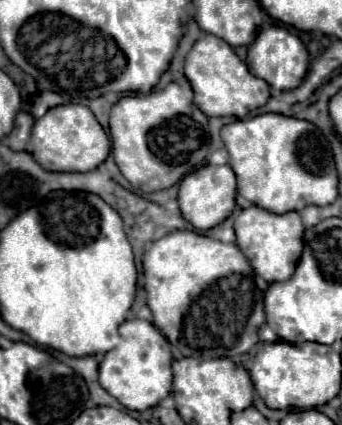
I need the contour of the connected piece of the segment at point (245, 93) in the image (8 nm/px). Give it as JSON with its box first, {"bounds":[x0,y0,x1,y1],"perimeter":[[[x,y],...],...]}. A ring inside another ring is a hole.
{"bounds":[186,34,270,118],"perimeter":[[[204,34],[186,54],[186,78],[192,84],[194,102],[206,116],[244,118],[250,110],[264,106],[270,98],[270,86],[262,78],[252,76],[232,46],[214,34]]]}

